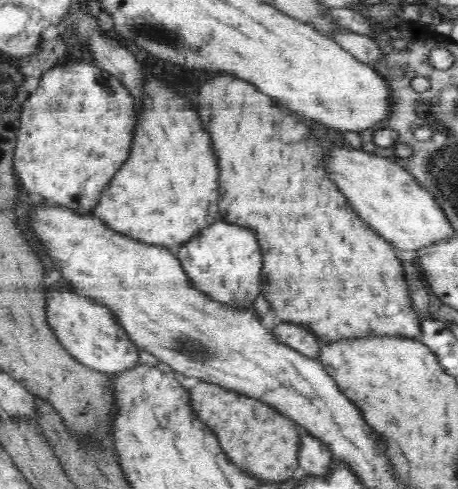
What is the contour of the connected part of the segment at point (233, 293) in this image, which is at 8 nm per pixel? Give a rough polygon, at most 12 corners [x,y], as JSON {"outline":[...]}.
{"outline":[[215,221],[176,249],[199,291],[253,306],[261,247]]}

